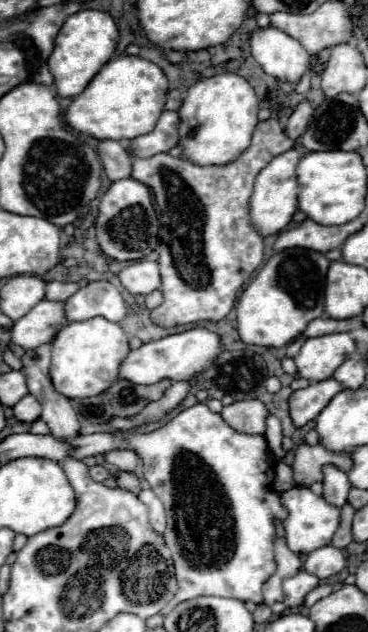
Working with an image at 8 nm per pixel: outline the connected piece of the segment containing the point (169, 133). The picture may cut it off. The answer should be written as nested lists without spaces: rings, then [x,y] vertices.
[[[163,111],[151,133],[135,137],[129,141],[129,151],[141,159],[169,151],[171,147],[177,145],[177,139],[179,139],[177,125],[179,125],[177,113],[175,111]]]

